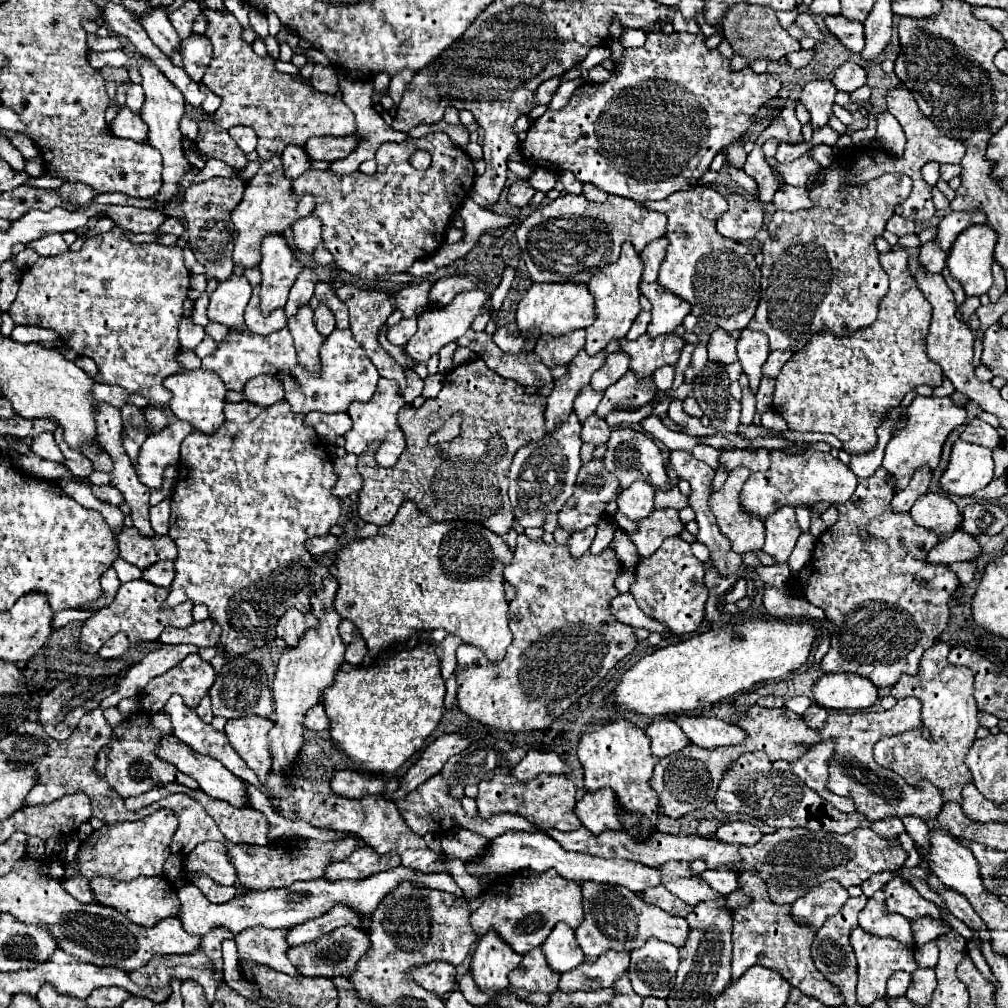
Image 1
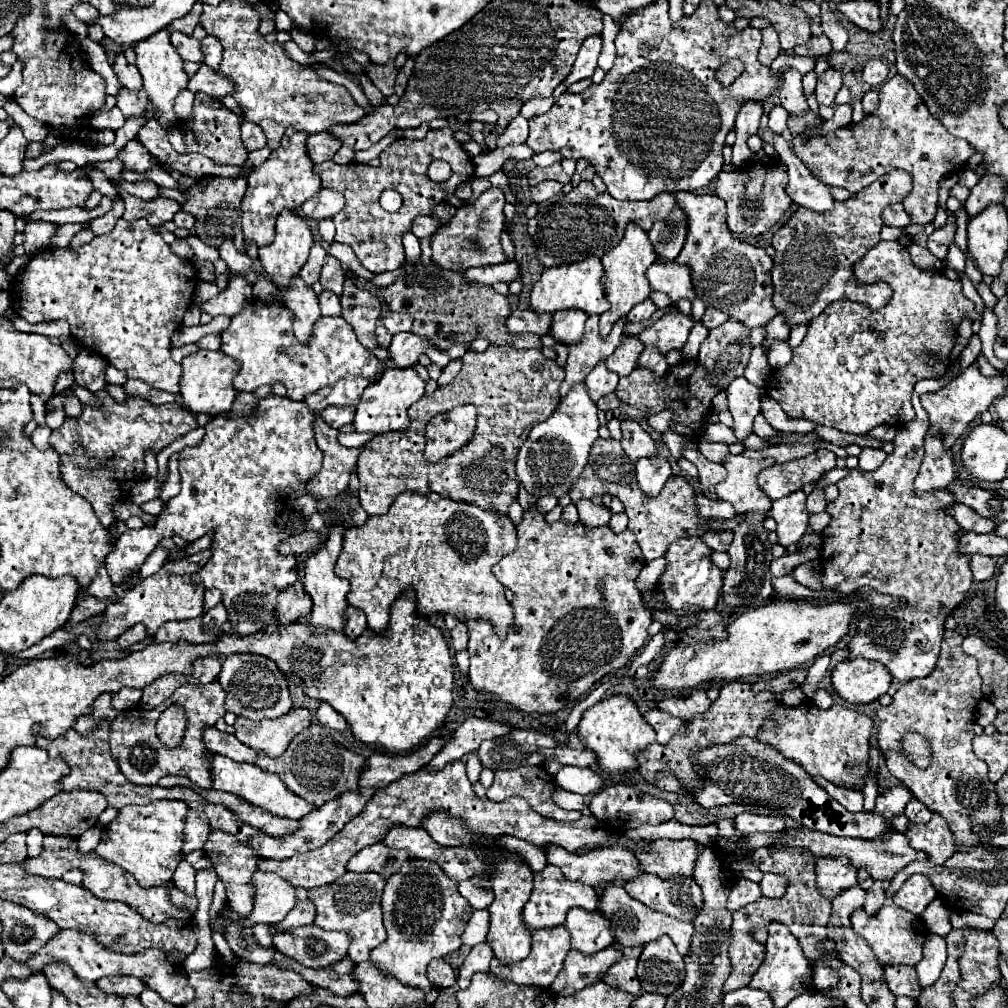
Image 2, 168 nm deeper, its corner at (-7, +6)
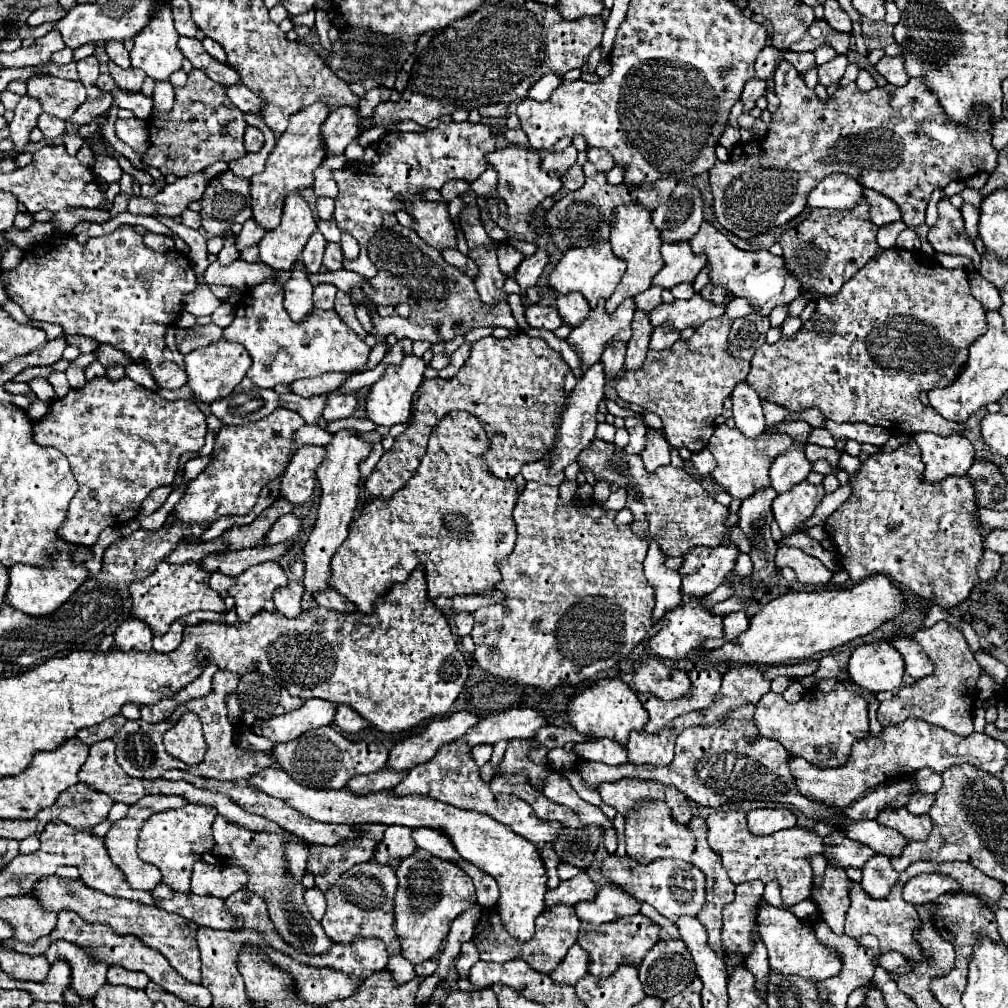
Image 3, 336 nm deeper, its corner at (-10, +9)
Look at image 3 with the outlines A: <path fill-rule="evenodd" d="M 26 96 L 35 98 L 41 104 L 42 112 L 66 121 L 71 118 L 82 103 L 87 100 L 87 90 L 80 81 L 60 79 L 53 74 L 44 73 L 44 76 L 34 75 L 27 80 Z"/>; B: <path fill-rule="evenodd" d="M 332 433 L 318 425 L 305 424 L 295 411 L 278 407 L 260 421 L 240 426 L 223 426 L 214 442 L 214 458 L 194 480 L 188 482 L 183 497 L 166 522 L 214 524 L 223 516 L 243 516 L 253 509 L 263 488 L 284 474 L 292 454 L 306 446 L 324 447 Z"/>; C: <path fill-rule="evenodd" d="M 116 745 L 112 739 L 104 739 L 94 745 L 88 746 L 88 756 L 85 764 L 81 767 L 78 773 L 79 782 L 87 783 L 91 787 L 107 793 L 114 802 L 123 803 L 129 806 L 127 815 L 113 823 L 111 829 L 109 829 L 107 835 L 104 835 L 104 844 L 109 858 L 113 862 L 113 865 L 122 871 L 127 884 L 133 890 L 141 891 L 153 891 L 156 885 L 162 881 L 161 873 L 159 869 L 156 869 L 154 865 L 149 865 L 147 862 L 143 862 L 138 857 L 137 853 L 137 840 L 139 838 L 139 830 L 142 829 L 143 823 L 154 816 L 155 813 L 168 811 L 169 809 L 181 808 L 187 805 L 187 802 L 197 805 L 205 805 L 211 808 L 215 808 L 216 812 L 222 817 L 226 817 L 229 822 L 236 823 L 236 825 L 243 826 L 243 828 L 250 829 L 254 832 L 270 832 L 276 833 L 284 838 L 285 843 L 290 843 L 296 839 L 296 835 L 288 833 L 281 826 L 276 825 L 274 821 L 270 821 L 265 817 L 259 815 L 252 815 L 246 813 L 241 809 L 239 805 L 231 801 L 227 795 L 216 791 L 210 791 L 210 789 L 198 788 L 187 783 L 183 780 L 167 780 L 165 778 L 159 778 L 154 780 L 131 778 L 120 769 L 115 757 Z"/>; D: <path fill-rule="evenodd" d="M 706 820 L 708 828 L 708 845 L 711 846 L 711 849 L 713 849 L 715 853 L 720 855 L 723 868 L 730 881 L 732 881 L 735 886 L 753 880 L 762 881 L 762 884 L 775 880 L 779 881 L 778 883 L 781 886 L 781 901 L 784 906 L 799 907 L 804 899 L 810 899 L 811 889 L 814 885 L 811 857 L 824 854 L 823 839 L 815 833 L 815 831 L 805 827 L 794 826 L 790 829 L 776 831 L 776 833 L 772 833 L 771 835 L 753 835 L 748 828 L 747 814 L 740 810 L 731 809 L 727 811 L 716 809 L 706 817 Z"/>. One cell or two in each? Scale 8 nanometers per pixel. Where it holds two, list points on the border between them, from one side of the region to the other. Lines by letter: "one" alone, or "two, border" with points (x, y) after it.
A: one
B: two, border (305, 424), (290, 437), (290, 450), (292, 453)
C: two, border (187, 801), (180, 795), (155, 793), (140, 797), (129, 806)
D: one

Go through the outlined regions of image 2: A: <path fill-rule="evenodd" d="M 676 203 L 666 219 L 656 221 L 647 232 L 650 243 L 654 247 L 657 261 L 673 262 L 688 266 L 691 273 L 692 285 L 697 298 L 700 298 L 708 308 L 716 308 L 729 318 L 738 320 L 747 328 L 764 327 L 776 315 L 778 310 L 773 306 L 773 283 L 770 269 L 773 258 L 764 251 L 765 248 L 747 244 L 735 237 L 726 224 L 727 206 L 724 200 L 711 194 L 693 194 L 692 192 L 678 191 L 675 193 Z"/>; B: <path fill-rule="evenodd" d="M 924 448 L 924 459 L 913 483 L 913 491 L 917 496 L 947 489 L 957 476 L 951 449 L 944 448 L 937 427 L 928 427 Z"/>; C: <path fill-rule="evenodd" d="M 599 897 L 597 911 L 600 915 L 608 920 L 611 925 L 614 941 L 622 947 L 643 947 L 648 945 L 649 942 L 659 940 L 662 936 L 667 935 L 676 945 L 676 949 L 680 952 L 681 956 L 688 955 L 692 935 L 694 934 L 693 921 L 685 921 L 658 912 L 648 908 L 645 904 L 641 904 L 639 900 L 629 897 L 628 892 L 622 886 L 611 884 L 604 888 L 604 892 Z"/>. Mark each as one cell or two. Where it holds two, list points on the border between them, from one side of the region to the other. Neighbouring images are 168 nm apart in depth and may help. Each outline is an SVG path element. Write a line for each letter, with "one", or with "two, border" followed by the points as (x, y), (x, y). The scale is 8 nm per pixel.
A: two, border (677, 206), (685, 216), (686, 232), (682, 247), (675, 260)
B: one
C: one

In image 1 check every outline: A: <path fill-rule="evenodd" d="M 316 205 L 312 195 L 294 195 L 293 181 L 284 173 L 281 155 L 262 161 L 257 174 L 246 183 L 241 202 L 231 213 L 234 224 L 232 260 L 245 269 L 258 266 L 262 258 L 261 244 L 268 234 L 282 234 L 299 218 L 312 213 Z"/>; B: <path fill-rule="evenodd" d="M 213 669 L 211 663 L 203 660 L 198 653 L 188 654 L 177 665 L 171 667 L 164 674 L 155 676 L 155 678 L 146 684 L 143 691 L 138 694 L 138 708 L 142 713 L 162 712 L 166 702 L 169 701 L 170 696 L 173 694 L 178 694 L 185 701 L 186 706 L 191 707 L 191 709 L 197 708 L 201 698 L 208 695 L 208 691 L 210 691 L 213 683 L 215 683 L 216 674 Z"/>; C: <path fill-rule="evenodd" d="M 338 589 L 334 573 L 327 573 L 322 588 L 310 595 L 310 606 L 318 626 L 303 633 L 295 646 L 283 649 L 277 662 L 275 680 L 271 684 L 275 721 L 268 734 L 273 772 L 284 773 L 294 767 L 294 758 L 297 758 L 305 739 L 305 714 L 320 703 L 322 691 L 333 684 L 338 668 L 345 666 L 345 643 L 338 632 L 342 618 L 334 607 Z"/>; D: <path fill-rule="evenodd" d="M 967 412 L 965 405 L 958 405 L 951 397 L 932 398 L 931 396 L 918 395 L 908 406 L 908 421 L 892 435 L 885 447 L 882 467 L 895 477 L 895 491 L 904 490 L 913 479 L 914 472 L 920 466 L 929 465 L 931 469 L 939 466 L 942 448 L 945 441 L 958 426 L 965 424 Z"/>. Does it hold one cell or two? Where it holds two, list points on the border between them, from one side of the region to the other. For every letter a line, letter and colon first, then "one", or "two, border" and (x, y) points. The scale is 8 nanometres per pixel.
A: one
B: one
C: one
D: one

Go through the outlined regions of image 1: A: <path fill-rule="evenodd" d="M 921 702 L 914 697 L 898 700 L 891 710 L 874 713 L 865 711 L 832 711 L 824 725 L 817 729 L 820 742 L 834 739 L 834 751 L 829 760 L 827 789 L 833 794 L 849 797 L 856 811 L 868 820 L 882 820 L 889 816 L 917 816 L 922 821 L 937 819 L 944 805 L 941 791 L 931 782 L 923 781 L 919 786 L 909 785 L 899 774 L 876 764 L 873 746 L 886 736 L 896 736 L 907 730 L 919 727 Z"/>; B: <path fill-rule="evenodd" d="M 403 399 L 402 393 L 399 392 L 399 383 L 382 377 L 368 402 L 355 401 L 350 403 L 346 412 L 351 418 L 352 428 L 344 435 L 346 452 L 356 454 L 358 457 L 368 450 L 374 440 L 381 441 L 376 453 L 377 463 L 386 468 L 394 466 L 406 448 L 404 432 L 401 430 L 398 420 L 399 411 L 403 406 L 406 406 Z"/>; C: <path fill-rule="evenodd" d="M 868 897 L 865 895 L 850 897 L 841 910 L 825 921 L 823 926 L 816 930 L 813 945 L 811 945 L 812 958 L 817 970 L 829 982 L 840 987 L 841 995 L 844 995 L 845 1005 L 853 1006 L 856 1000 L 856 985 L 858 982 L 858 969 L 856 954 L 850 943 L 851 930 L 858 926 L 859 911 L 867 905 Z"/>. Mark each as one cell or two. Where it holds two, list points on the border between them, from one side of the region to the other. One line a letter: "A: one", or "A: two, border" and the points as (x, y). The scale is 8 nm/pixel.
A: one
B: one
C: one

